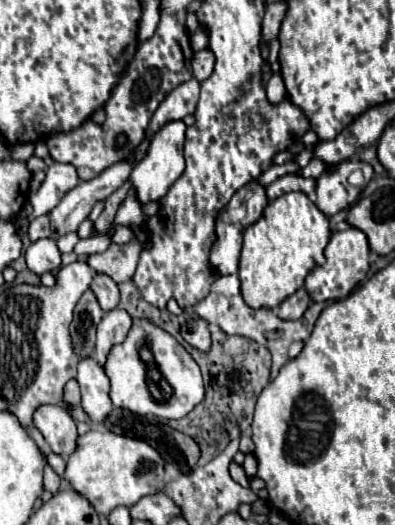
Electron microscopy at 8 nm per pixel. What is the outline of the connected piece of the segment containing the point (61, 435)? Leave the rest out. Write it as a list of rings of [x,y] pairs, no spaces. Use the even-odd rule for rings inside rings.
[[[61,405],[39,407],[33,415],[33,423],[43,433],[53,453],[67,459],[73,453],[73,447],[77,447],[79,435],[77,435],[75,421]]]

